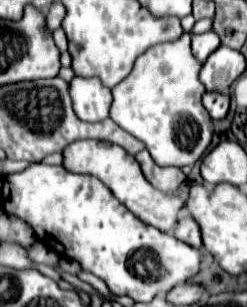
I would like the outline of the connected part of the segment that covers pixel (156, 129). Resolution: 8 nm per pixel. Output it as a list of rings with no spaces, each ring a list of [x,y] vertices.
[[[190,34],[148,48],[134,64],[132,74],[112,88],[110,118],[142,140],[160,166],[192,166],[212,142],[212,118],[202,104],[204,84],[198,80],[200,60],[192,56]]]

